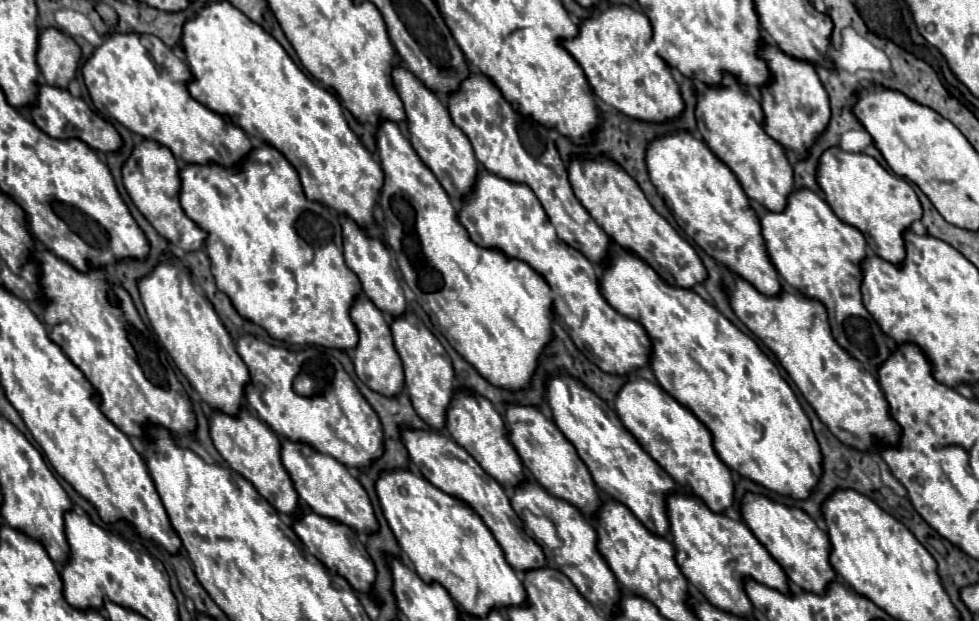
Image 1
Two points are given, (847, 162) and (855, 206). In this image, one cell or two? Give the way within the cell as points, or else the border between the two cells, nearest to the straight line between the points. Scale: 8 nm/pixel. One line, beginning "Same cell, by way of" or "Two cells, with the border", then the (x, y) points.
Same cell, by way of (849, 184)

